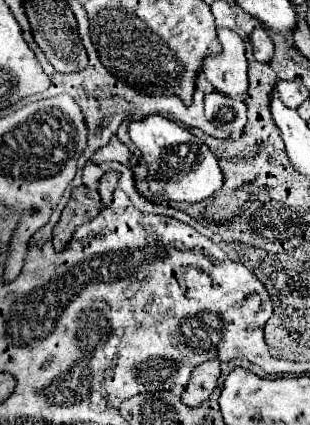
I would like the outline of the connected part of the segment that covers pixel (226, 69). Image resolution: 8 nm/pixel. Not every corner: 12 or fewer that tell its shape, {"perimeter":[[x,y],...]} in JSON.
{"perimeter":[[217,27],[223,53],[203,63],[219,93],[243,95],[249,85],[245,39]]}

